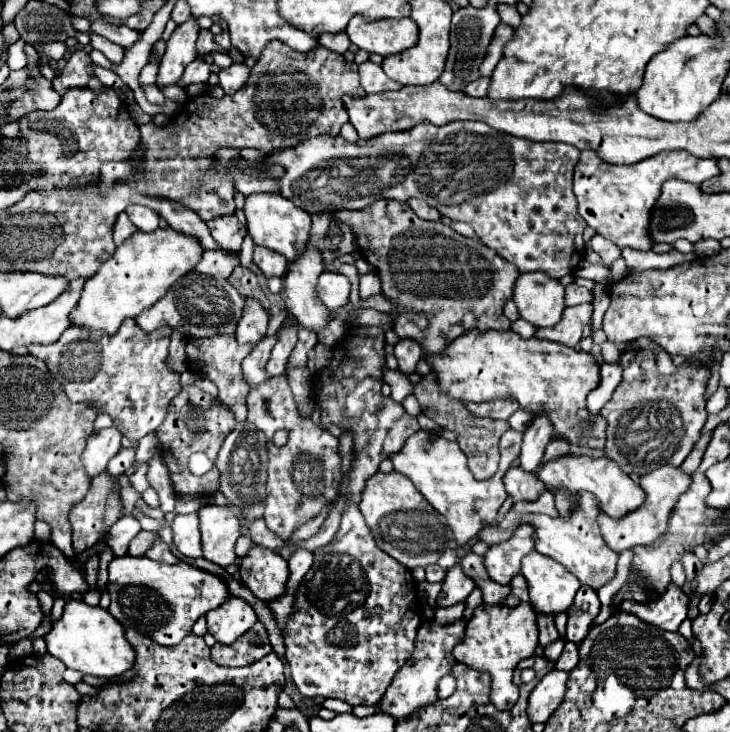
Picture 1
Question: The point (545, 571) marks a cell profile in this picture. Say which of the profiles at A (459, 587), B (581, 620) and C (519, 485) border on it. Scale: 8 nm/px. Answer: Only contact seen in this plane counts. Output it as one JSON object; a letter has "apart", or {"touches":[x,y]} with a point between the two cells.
{"A":"apart","B":{"touches":[574,597]},"C":"apart"}

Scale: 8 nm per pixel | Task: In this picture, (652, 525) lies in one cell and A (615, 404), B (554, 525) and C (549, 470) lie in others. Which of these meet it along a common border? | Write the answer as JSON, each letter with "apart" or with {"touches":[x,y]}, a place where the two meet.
{"A":{"touches":[660,466]},"B":{"touches":[603,537]},"C":{"touches":[632,510]}}

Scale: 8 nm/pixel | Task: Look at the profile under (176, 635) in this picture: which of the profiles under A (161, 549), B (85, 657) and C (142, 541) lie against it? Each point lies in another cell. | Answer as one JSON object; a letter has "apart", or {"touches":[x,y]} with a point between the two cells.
{"A":{"touches":[159,561]},"B":{"touches":[115,618]},"C":{"touches":[135,556]}}

